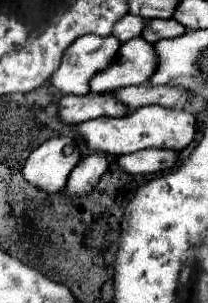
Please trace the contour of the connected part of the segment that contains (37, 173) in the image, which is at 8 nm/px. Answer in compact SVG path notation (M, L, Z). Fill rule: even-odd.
M55 136L43 142L31 152L23 166L23 178L47 192L61 192L67 186L71 170L77 166L81 152L75 150L69 156L63 154L63 148L71 144L71 136Z

